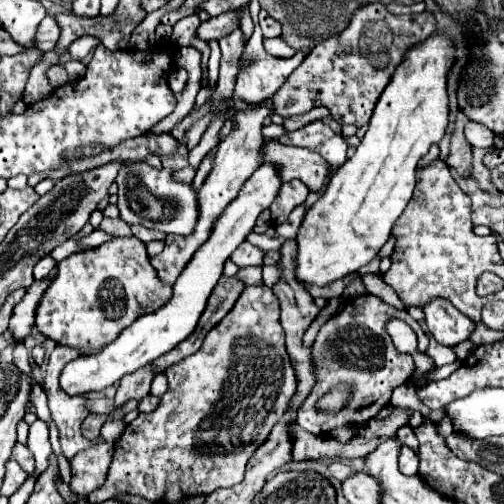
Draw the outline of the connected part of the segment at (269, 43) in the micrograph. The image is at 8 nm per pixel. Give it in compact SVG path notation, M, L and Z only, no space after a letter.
M280 37L278 39L264 39L264 49L274 57L294 57L296 49L288 47Z

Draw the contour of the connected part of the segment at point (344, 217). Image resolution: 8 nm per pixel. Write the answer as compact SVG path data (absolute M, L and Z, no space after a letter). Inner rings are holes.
M430 35L424 43L412 47L404 63L392 75L392 81L384 89L370 119L368 131L356 149L354 157L348 159L336 173L330 177L326 193L306 211L306 217L300 225L296 243L298 243L298 269L296 279L300 283L310 283L324 287L336 279L354 273L356 269L368 265L382 245L388 241L394 221L402 215L412 191L416 185L416 165L428 151L432 143L438 143L444 137L448 127L448 95L446 95L446 75L452 65L454 45L446 35Z

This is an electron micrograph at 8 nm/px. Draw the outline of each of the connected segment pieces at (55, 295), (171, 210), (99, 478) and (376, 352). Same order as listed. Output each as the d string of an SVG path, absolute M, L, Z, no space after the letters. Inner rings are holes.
M116 237L108 245L100 245L96 249L88 249L84 253L70 255L68 259L58 263L58 275L52 285L44 291L38 307L36 307L36 329L56 341L58 345L76 347L80 355L94 355L104 349L110 341L114 341L126 327L130 327L138 317L146 313L158 311L172 297L172 285L164 285L158 279L156 269L150 265L146 245L136 237Z
M122 163L118 175L118 209L120 219L128 225L144 225L166 235L192 235L198 221L198 197L192 183L182 183L174 177L174 169L154 169L148 163Z
M102 443L94 445L90 449L84 449L72 457L72 479L70 479L70 491L74 495L90 495L94 489L98 489L106 481L106 471L110 467L114 453L114 445Z
M362 295L354 299L354 303L346 303L342 311L336 313L336 317L332 317L328 323L320 327L318 337L314 341L316 385L298 411L298 425L304 431L312 435L328 435L336 427L364 425L366 421L374 419L382 407L390 403L392 391L396 387L412 379L412 373L414 373L412 357L406 353L398 353L386 331L386 323L394 317L414 327L414 333L418 335L418 349L424 353L428 349L428 335L422 329L422 325L418 325L406 311L398 311L374 295ZM340 383L348 383L354 387L354 395L350 403L336 415L318 413L316 401Z

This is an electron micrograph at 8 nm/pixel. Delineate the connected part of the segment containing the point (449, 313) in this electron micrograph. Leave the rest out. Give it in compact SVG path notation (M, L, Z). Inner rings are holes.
M440 299L430 301L424 307L424 315L426 315L426 325L434 335L434 339L446 347L454 347L466 341L476 327L472 321L468 321L468 317L456 313L456 309L448 305L448 301L440 301Z

